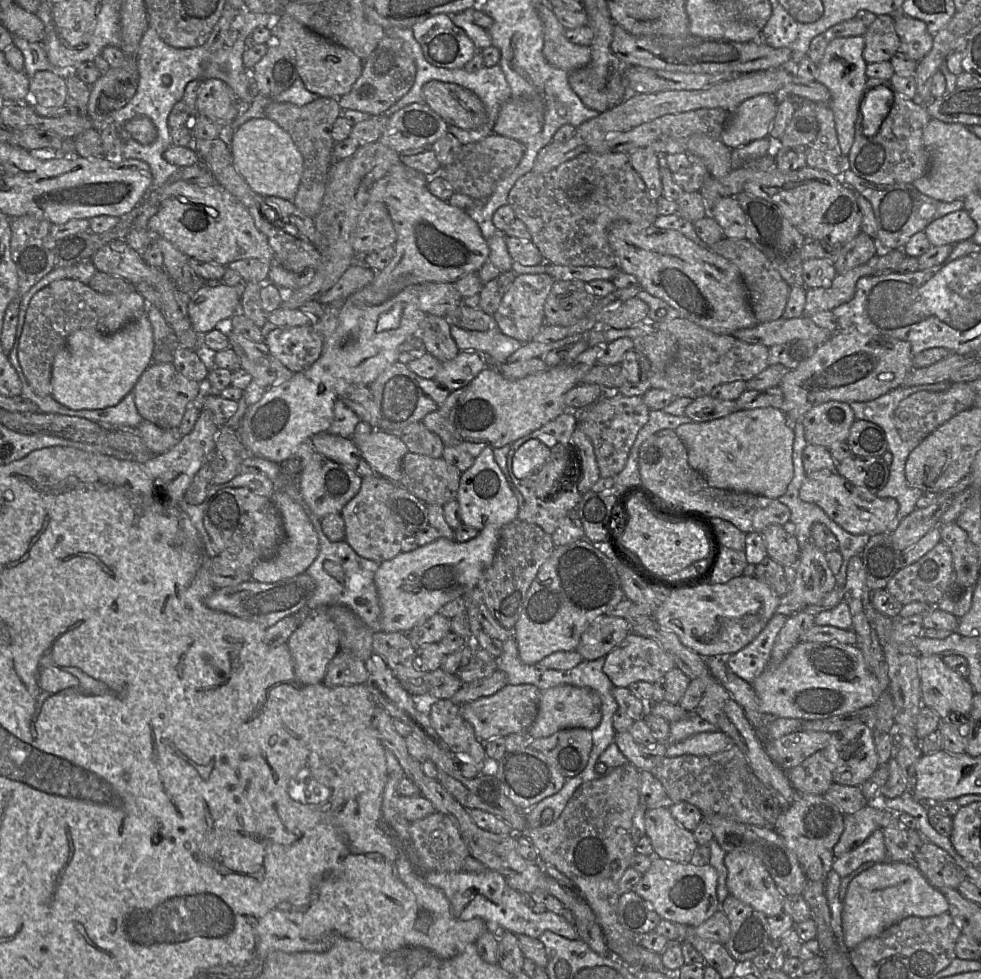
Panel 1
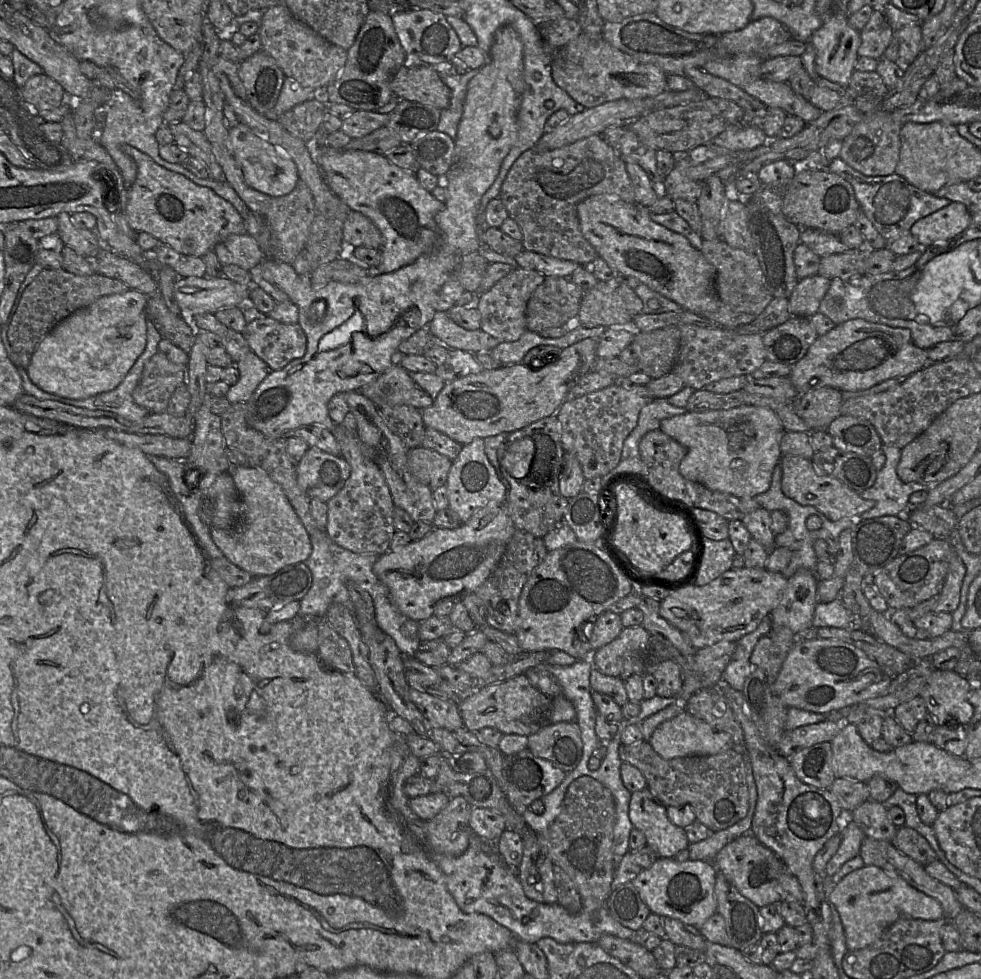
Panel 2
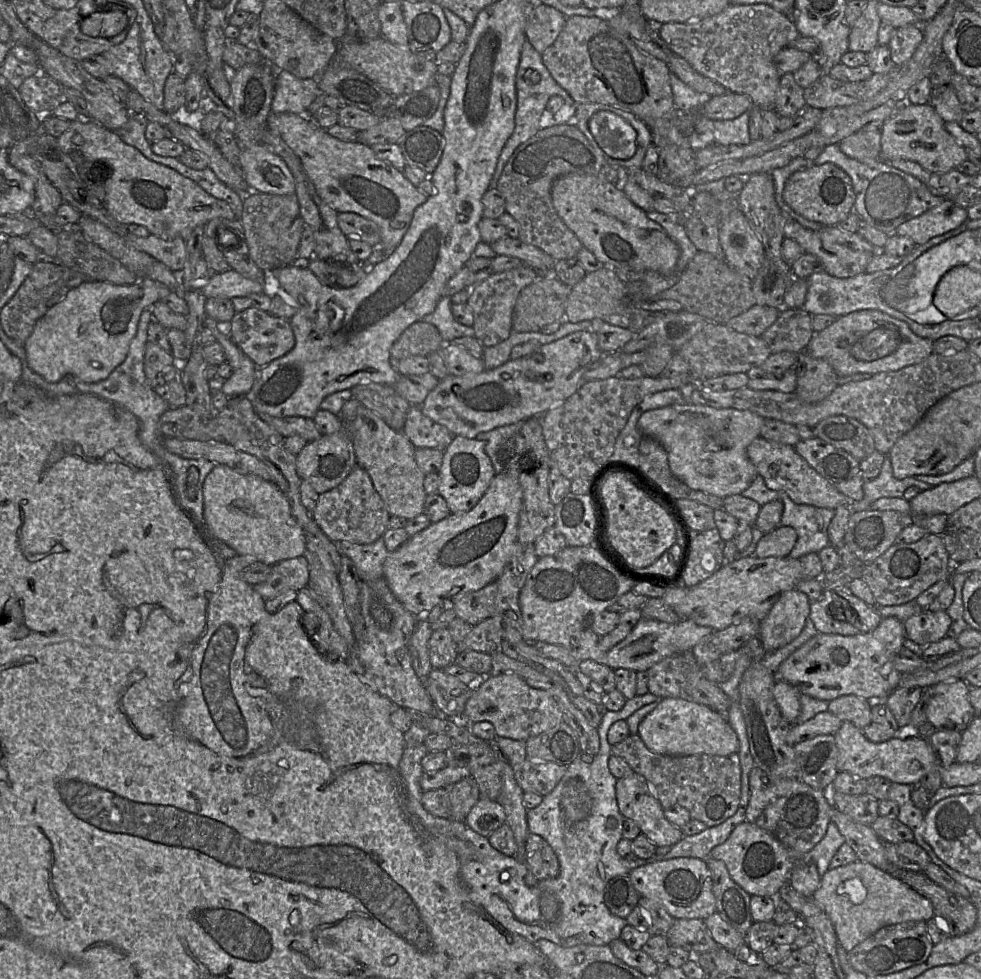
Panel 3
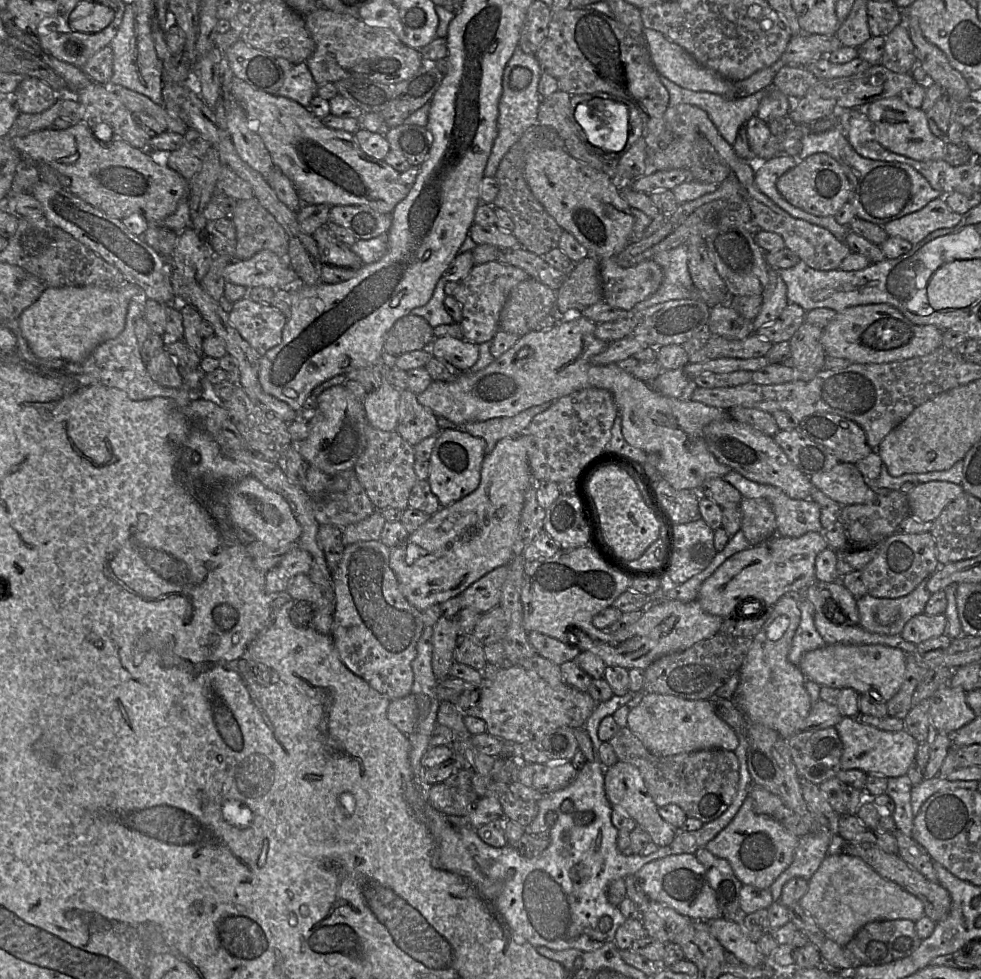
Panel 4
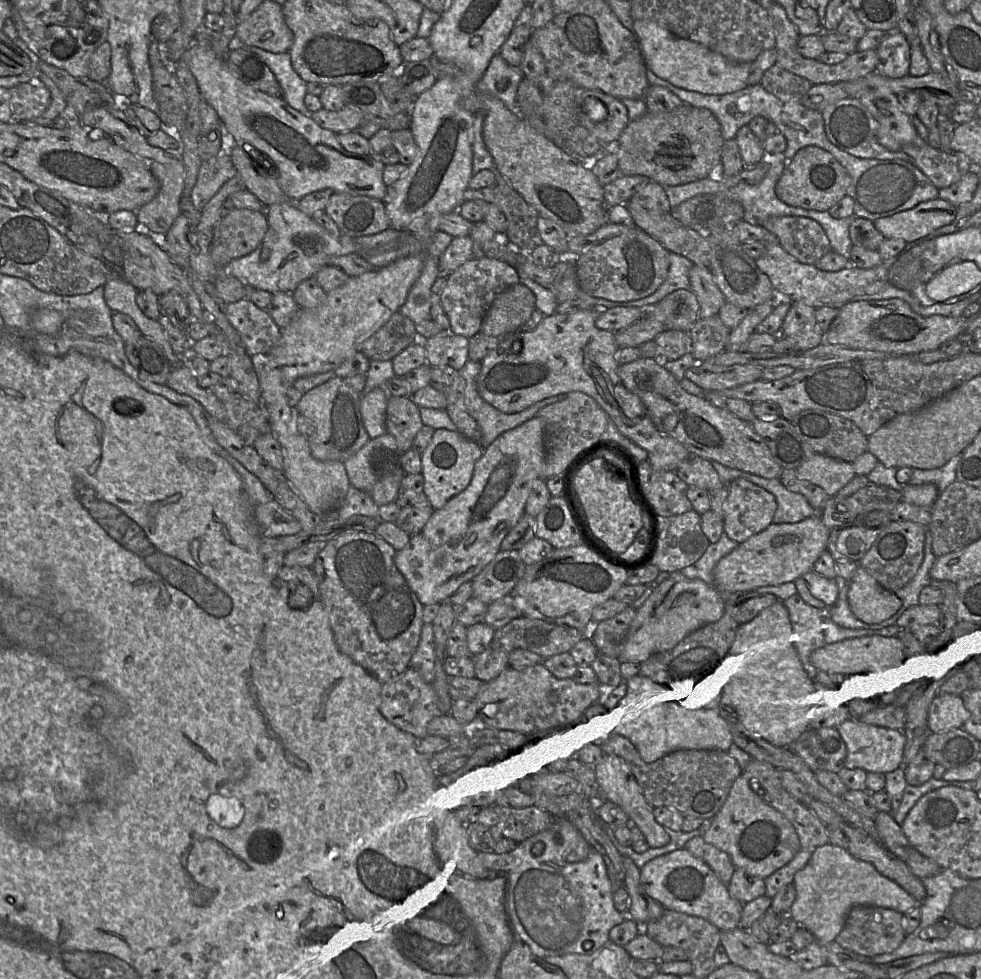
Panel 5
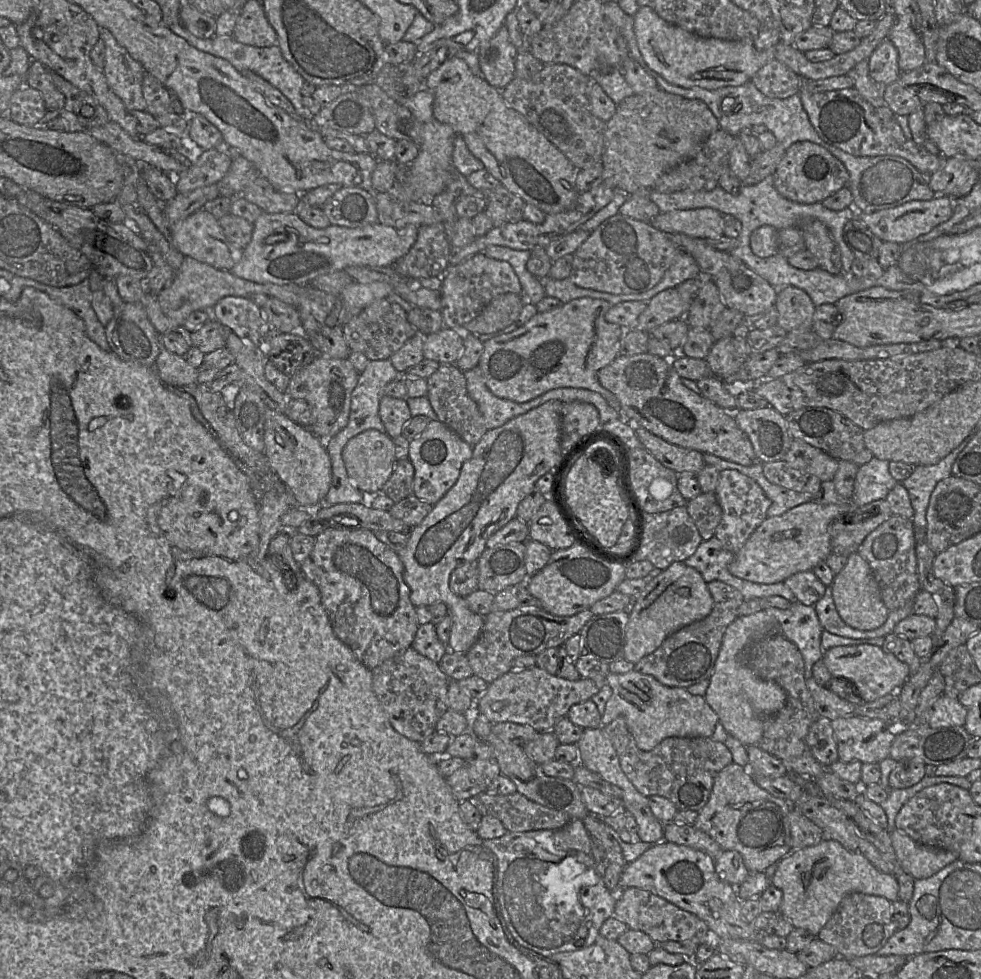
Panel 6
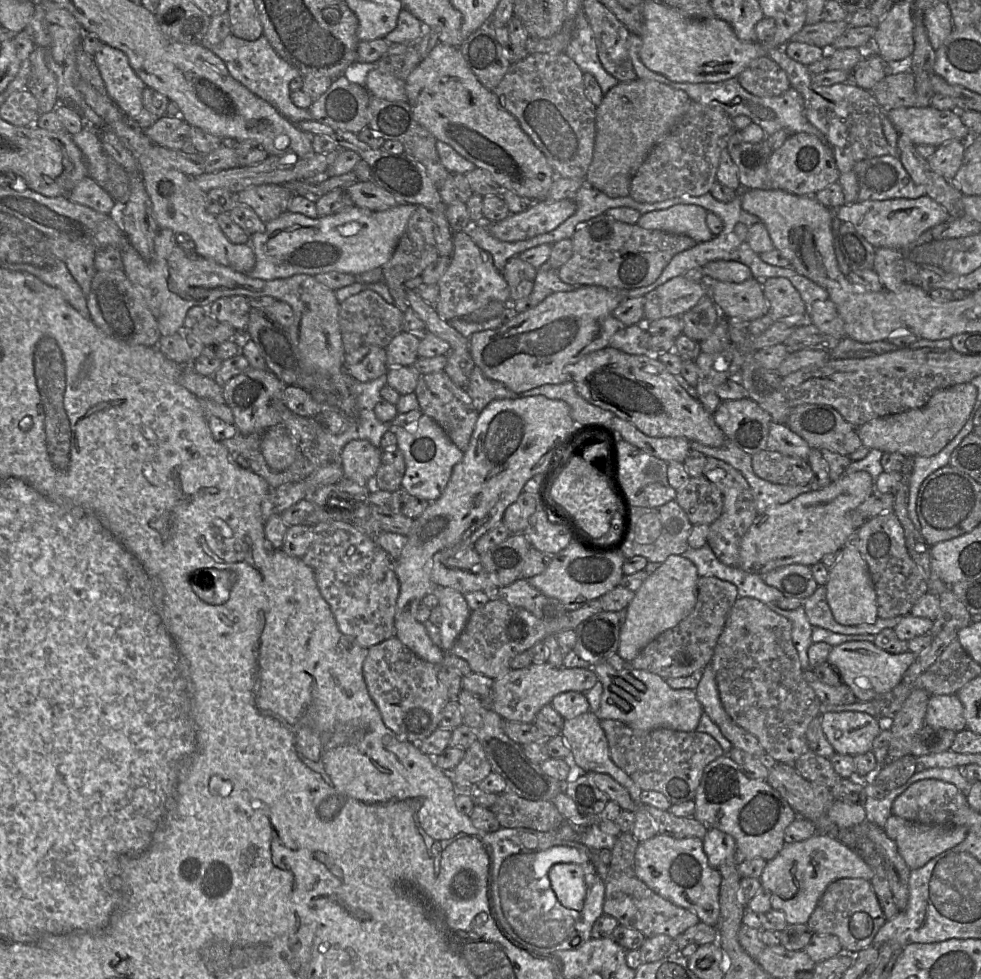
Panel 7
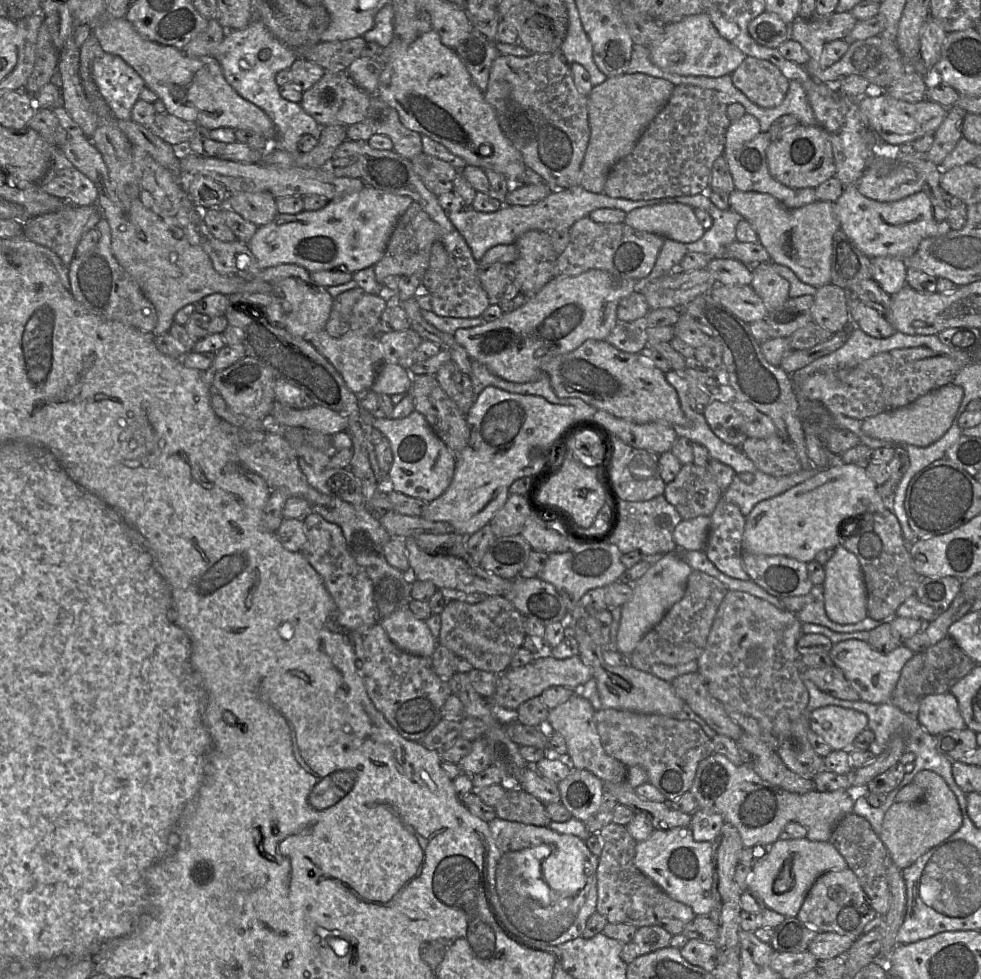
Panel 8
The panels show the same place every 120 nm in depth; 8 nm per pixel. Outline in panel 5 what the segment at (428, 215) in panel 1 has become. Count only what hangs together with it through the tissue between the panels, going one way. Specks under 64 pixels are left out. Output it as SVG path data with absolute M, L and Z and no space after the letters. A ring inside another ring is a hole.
M207 42L192 43L179 59L187 62L202 98L215 109L236 144L248 143L260 151L292 202L327 188L384 200L388 187L383 181L386 165L381 161L372 155L347 151L339 142L337 133L322 128L310 116L291 107L283 96L267 94L242 82Z

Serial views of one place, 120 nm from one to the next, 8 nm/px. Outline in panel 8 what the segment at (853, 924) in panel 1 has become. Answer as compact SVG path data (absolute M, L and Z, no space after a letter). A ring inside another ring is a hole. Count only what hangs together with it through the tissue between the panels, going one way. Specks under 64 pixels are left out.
M806 837L791 840L779 838L752 867L748 887L759 894L766 908L785 918L797 917L809 890L821 875L847 868L847 862L829 841L811 841Z

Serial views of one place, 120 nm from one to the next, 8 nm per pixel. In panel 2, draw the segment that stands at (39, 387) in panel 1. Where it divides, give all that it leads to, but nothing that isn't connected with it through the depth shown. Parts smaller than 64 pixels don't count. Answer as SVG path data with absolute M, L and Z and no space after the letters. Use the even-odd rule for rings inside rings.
M43 269L23 291L19 303L6 323L7 337L20 365L26 370L39 343L64 319L97 299L122 294L130 289L125 283L98 273L81 276L64 269Z

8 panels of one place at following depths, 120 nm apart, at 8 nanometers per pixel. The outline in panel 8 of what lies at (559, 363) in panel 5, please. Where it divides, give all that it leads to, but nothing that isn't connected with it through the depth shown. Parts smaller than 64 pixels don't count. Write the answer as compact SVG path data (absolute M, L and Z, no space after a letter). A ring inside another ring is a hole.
M591 269L578 276L554 276L540 291L538 291L533 296L527 297L527 301L520 306L518 309L510 313L503 314L499 319L486 323L484 325L469 328L469 329L458 329L453 337L455 341L460 344L467 352L471 360L476 360L483 364L492 374L513 383L526 383L537 379L542 373L544 373L544 365L549 362L554 357L569 353L581 344L583 344L588 339L593 340L605 340L612 329L618 323L617 318L617 305L619 301L623 298L628 297L630 294L635 292L635 283L637 280L629 278L616 277L606 271Z

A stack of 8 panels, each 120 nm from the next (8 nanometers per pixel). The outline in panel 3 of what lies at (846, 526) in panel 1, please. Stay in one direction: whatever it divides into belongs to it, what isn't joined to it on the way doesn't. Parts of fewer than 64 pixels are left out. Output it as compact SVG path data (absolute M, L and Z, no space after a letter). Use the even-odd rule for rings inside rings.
M762 436L754 439L747 448L747 455L764 479L765 485L776 491L786 493L795 504L807 504L835 510L847 505L850 500L829 480L821 476L808 462L801 457L793 446L770 441Z

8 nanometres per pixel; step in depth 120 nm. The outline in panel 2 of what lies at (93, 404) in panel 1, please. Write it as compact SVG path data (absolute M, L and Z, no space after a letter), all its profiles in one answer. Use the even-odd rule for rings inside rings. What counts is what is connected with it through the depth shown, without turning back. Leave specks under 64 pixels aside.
M134 289L103 296L62 320L37 346L26 373L41 390L68 399L86 399L115 389L147 343L148 297Z

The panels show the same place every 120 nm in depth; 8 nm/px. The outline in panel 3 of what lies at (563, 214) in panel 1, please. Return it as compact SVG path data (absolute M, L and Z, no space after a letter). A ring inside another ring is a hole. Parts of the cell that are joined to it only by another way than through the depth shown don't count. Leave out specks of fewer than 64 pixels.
M566 123L542 127L522 143L505 164L497 183L497 189L505 200L506 213L518 223L518 239L539 248L555 260L576 258L583 245L557 214L552 203L551 188L561 176L582 174L598 177L622 190L628 178L628 170L609 164L604 155L580 129Z

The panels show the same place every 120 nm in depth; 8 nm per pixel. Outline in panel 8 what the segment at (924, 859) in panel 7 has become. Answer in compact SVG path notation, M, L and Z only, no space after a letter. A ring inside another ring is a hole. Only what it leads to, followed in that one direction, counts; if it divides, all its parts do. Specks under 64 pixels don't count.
M923 770L915 775L912 783L926 790L925 798L919 802L894 802L884 816L880 833L890 860L901 870L949 838L959 830L963 822L958 800L940 775Z

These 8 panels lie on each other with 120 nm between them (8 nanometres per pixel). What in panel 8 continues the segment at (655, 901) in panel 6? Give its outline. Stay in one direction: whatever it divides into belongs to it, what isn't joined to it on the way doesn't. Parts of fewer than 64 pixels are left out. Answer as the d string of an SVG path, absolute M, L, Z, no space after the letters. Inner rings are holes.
M605 820L598 833L603 848L597 866L596 912L604 916L608 923L625 923L636 928L660 926L671 935L683 932L694 918L692 909L665 893L634 864L637 841L625 826Z

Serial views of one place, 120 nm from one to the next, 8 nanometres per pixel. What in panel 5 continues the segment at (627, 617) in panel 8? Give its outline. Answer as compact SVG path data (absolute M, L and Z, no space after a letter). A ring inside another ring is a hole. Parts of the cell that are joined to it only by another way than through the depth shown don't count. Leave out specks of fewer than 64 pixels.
M681 571L673 572L636 610L618 660L620 663L641 664L654 654L672 649L700 627L717 622L724 610L725 602L714 586L700 579L688 579Z

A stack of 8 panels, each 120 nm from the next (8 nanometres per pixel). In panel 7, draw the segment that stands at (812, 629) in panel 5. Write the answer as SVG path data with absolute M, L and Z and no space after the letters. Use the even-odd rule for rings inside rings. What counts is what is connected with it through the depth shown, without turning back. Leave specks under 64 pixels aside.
M767 603L767 606L770 609L772 609L774 612L776 612L777 614L782 615L785 618L787 618L792 623L792 642L798 652L798 656L799 656L799 660L800 660L802 669L808 670L809 669L808 649L813 643L812 638L811 638L813 626L808 621L808 618L805 613L805 609L803 608L803 606L800 606L796 608L795 610L782 609L781 611L778 608L774 610L773 608L769 606L768 603Z

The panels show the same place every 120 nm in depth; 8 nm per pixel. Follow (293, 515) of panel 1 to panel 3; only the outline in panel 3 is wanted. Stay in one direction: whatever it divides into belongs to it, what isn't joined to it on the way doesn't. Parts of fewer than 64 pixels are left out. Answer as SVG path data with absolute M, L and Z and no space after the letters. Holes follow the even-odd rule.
M217 465L203 484L204 520L209 533L235 550L274 566L306 552L304 531L291 513L286 495L272 482Z

